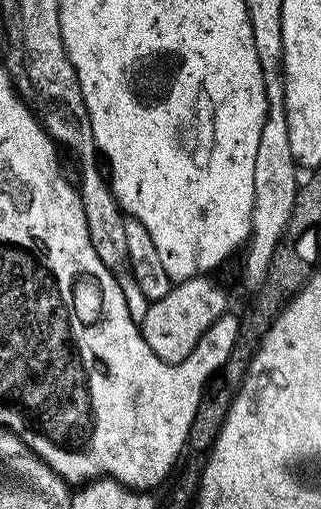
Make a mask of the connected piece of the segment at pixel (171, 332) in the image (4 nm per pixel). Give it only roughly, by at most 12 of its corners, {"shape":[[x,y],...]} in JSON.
{"shape":[[210,276],[176,282],[139,322],[156,356],[178,364],[226,312]]}

